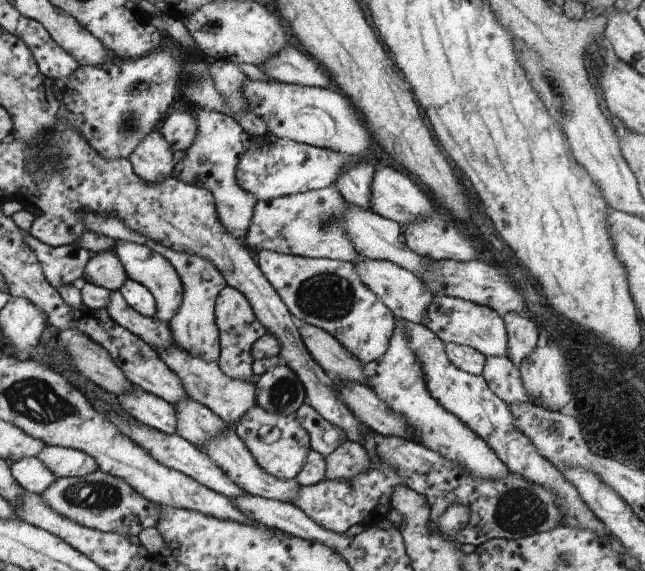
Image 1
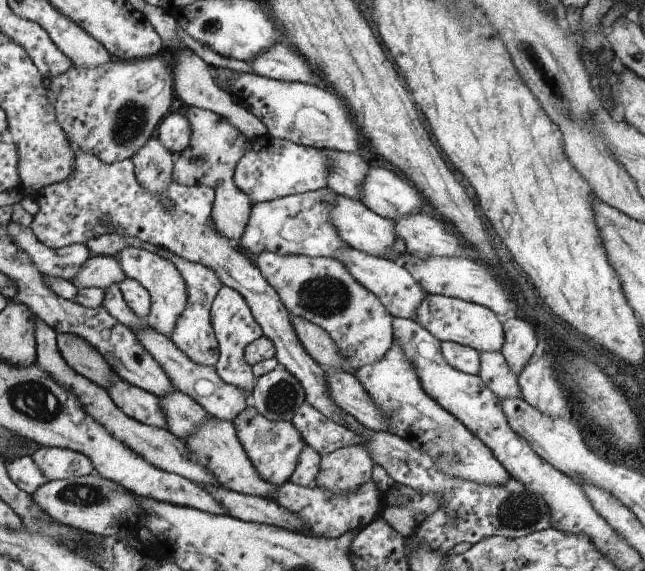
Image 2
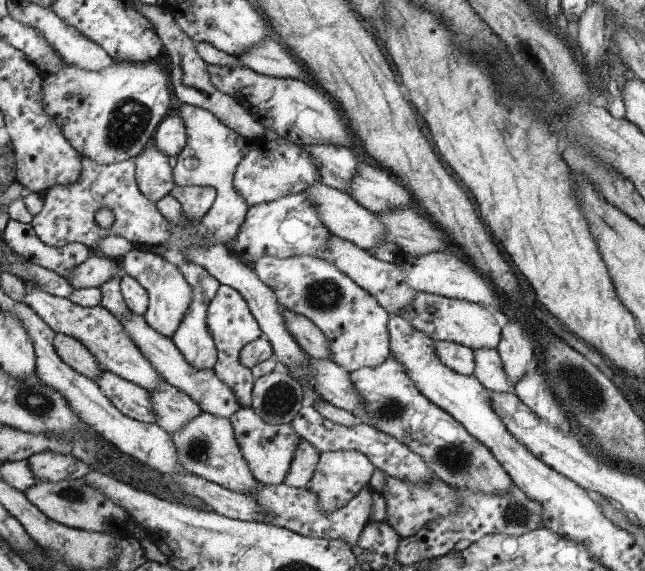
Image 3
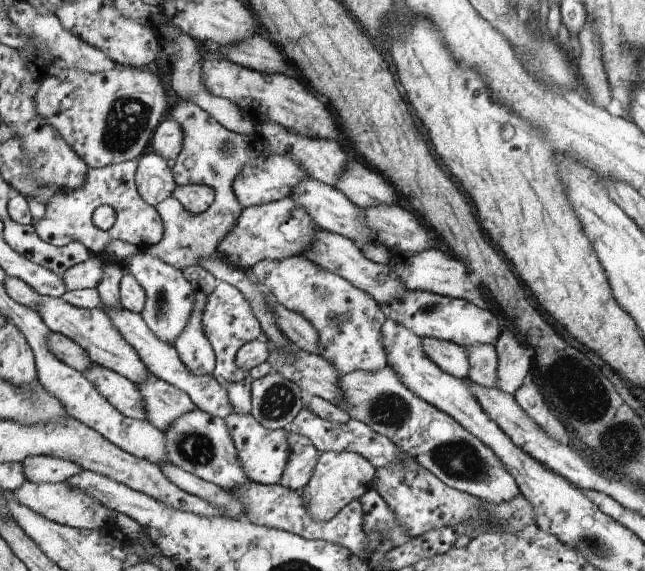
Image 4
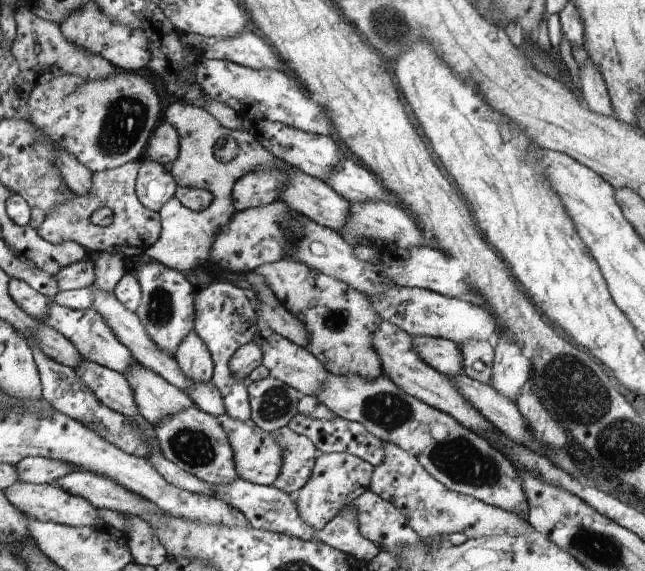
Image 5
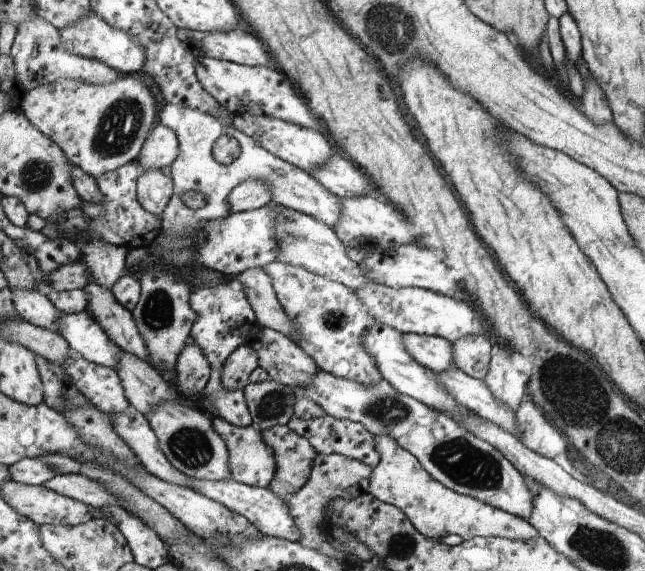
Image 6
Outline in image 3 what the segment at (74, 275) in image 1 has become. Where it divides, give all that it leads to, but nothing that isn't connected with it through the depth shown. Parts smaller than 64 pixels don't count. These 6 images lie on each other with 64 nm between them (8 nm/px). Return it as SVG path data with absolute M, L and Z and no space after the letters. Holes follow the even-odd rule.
M16 220L7 222L1 237L22 259L63 277L70 276L93 253L84 243L74 242L63 247L50 246L36 236L31 224L22 224Z

